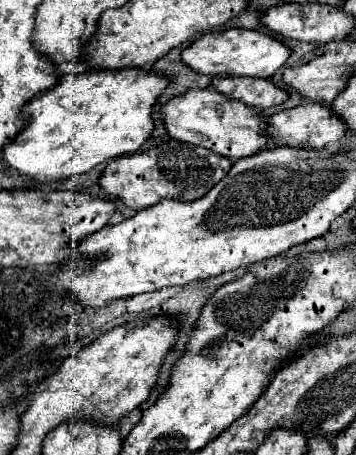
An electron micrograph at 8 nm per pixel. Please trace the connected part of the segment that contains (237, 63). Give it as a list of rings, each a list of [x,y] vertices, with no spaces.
[[[225,29],[205,33],[183,51],[183,61],[205,75],[245,75],[245,77],[271,77],[279,67],[287,63],[291,49],[261,31],[251,29]]]

